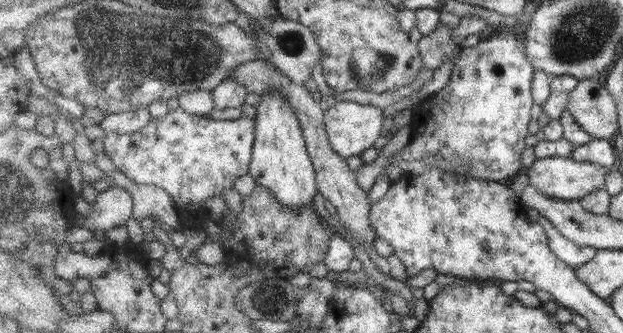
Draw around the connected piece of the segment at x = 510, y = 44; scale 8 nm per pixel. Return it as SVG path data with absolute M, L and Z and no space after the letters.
M501 28L497 35L483 39L474 47L461 47L459 58L455 62L449 84L431 96L431 108L425 112L425 106L419 106L419 118L425 120L424 126L415 126L409 143L399 152L400 158L407 161L422 160L426 154L437 154L443 158L449 174L457 173L473 178L505 180L507 176L517 175L524 170L521 167L521 154L525 150L531 124L533 108L533 74L536 69L527 61L525 49L519 45L516 32Z

